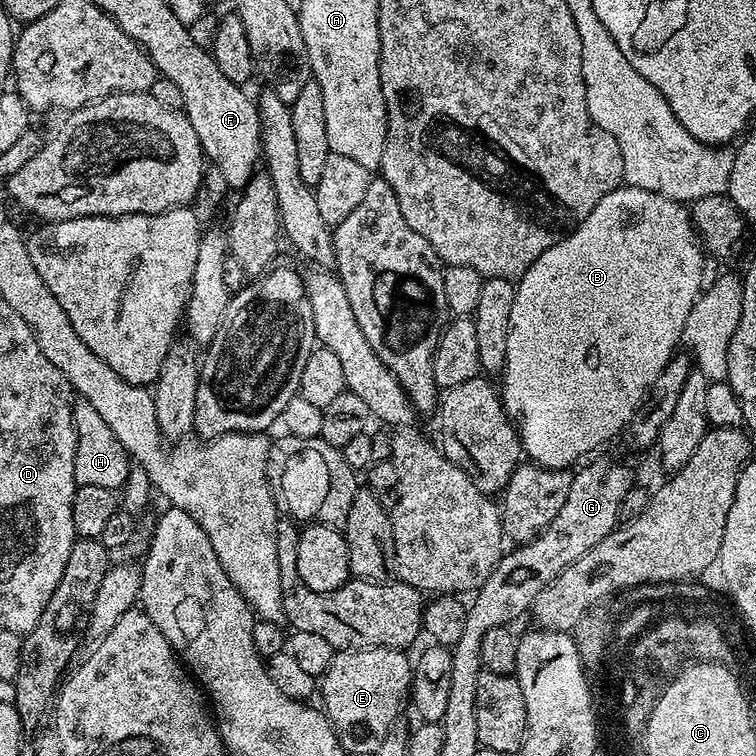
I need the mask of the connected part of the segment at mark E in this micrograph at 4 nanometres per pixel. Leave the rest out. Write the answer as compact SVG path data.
M350 648L340 650L333 655L323 676L319 677L320 696L324 699L323 711L333 725L341 729L357 724L360 728L369 728L376 738L386 736L397 727L400 711L410 696L412 687L413 661L407 660L405 653L399 648Z

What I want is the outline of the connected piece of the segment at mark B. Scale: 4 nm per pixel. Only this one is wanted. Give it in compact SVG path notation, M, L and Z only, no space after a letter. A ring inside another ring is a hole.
M621 186L606 194L606 198L602 198L602 202L598 202L598 206L590 210L590 214L568 235L567 240L550 246L550 250L539 256L530 266L530 270L526 270L526 274L522 274L515 281L516 293L514 306L510 310L506 358L502 369L504 385L501 383L498 391L504 408L508 411L509 420L518 426L523 455L531 463L539 464L541 468L571 469L577 462L592 454L587 452L602 447L607 440L614 439L619 432L621 435L627 429L644 404L644 397L654 386L658 374L662 374L666 362L670 362L677 355L676 346L681 343L686 318L690 317L691 308L695 306L705 283L704 260L706 261L706 253L696 234L696 227L692 225L692 213L681 201L671 200L663 194L654 194L650 190Z

